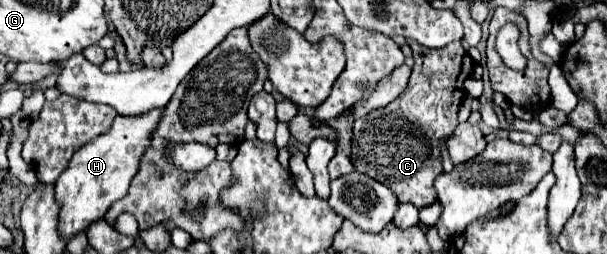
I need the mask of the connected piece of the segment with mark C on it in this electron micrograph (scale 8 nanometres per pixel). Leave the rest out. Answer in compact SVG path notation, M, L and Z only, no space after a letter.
M406 39L406 43L412 49L414 55L414 69L412 69L412 77L408 81L406 91L402 93L402 97L398 97L396 101L392 101L386 107L374 109L368 115L360 117L354 121L354 137L352 137L352 165L356 171L388 185L390 189L394 189L394 193L398 195L400 203L412 203L418 209L432 205L438 195L434 189L434 179L444 173L442 169L442 149L440 149L440 141L448 139L454 131L454 127L458 125L458 107L462 105L466 91L464 91L464 81L472 75L474 71L474 61L472 57L462 49L460 41L458 43L450 43L448 47L442 49L428 49L418 45L414 39Z

